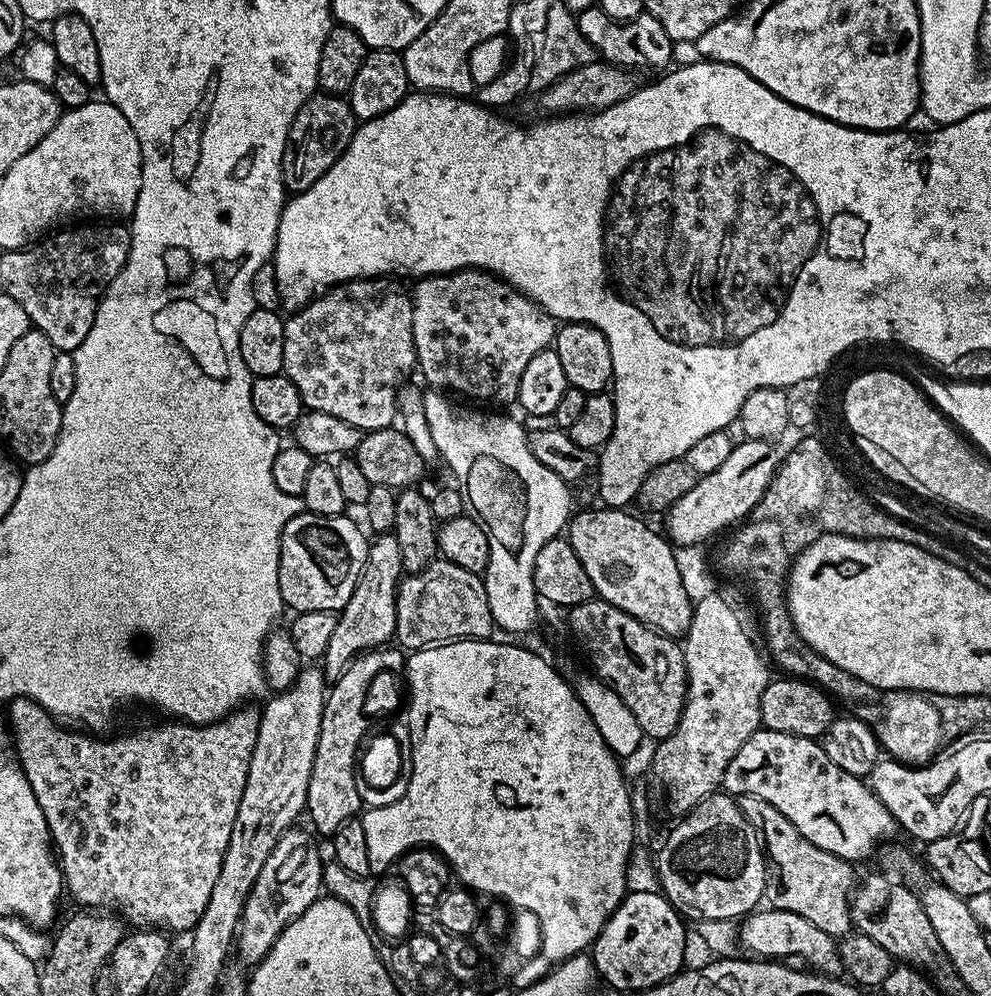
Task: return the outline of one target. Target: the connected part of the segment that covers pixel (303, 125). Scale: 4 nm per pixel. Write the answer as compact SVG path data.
M313 93L298 110L291 123L286 150L283 152L283 182L292 194L305 192L337 161L356 133L358 121L345 97L332 93Z

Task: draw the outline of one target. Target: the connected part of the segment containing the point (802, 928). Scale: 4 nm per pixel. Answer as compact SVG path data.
M765 907L764 912L760 911L753 911L739 921L739 947L748 951L745 953L756 958L785 958L797 955L804 958L806 964L819 975L833 978L841 975L837 937L826 934L826 930L818 930L818 926L806 922L806 918L798 914L790 914L790 910Z

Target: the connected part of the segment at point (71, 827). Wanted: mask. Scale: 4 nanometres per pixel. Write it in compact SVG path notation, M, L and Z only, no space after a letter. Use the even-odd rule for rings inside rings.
M19 696L18 699L11 701L7 707L9 707L9 722L7 721L7 723L10 725L12 743L16 749L16 759L20 761L20 768L26 774L26 778L34 790L34 798L38 798L38 806L42 806L42 814L48 823L48 835L54 845L55 851L58 853L60 870L64 873L64 887L67 895L69 897L72 895L78 903L82 904L80 906L83 906L85 909L100 910L105 908L111 910L113 913L119 914L129 925L132 923L131 927L133 929L155 928L157 930L167 930L169 933L184 931L184 933L187 933L189 930L195 928L196 923L199 922L202 914L206 910L206 902L210 902L210 894L214 891L214 882L218 879L218 870L222 866L222 858L226 858L226 846L230 846L230 830L234 830L234 818L238 818L238 802L242 802L242 790L246 790L246 774L250 774L250 754L254 754L254 742L258 742L258 726L260 725L261 709L259 707L248 708L252 706L240 706L229 712L223 720L216 721L215 724L206 724L203 726L187 722L152 724L149 728L140 728L137 732L128 732L125 736L114 737L113 740L100 740L104 738L96 734L85 734L83 731L73 730L71 727L65 726L57 717L53 716L52 713L47 712L38 702L27 700L24 696Z

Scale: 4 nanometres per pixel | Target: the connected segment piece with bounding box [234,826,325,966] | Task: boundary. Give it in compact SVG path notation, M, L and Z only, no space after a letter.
M293 826L282 834L282 838L278 838L278 846L270 850L270 858L266 858L258 874L258 882L254 882L246 898L234 941L234 952L240 955L241 965L261 964L282 930L286 930L290 922L297 920L314 901L320 899L324 886L325 861L320 860L320 852L312 841L313 833L308 832L303 832L300 826Z

